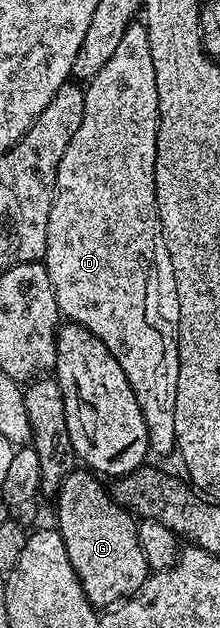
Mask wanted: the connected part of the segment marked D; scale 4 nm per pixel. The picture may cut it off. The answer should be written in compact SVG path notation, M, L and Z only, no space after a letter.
M143 23L127 25L122 31L122 40L114 55L94 75L94 79L87 82L84 89L84 114L78 131L74 131L74 139L70 139L70 147L66 147L66 155L62 155L62 163L58 163L56 176L56 190L48 216L48 238L46 251L42 258L48 268L50 283L54 287L54 299L58 303L61 314L69 322L86 327L118 359L118 367L126 371L126 379L138 399L138 407L142 407L142 419L146 419L148 432L148 447L153 454L170 454L174 438L174 399L177 396L176 373L178 372L178 347L176 346L176 331L173 322L164 318L164 309L160 306L160 281L156 278L156 249L158 253L158 218L156 216L156 180L154 179L154 163L156 162L156 144L158 143L158 83L154 83L154 59L150 59L150 35L146 35Z

